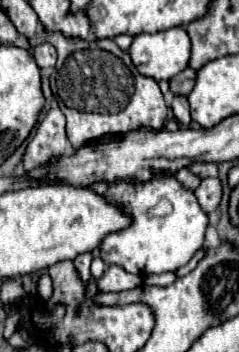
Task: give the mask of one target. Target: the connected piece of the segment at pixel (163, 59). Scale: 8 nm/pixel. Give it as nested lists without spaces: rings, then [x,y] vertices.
[[[172,27],[172,29],[160,31],[160,33],[152,33],[152,35],[148,35],[148,33],[136,35],[128,55],[132,57],[132,63],[136,65],[136,69],[142,75],[152,77],[154,81],[170,81],[176,73],[180,73],[188,67],[190,39],[182,27]]]

